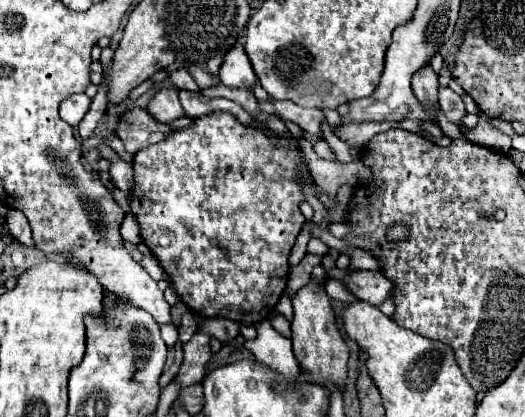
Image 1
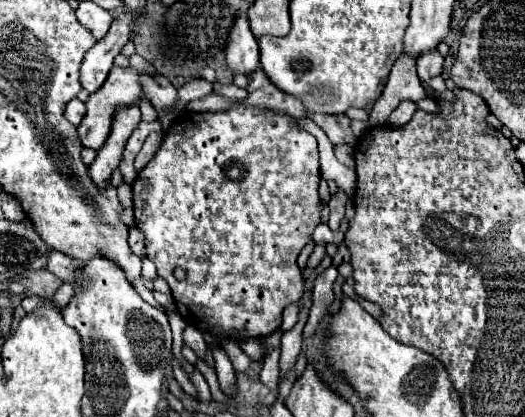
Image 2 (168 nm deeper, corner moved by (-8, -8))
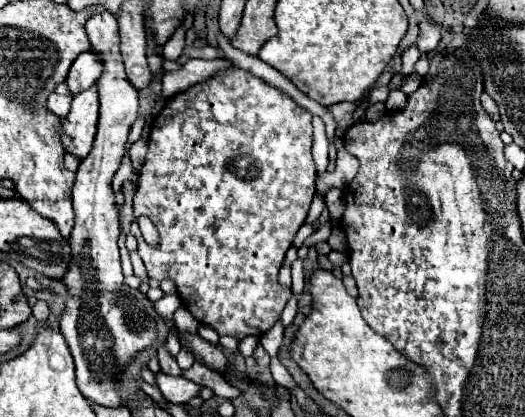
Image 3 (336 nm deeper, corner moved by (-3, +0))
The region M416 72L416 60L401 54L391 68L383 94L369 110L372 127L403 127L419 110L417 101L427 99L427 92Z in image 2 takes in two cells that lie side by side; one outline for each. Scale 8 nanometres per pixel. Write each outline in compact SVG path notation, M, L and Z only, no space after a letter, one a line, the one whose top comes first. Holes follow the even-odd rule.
M401 54L391 68L383 94L369 110L368 123L372 127L386 126L386 123L401 101L413 102L427 99L427 92L416 72L416 60Z
M411 100L401 101L399 106L393 110L389 117L386 126L390 127L403 127L408 121L413 118L414 114L419 110L419 106L416 102Z

